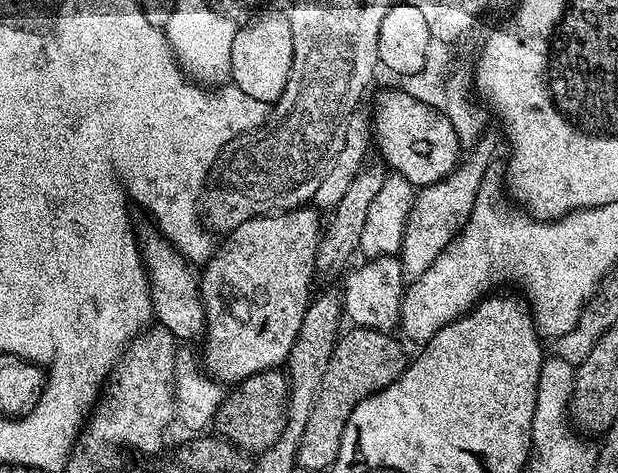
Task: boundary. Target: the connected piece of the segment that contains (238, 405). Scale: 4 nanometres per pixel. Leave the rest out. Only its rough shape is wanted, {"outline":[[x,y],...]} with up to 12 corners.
{"outline":[[263,370],[225,393],[215,433],[259,455],[282,434],[288,375]]}

